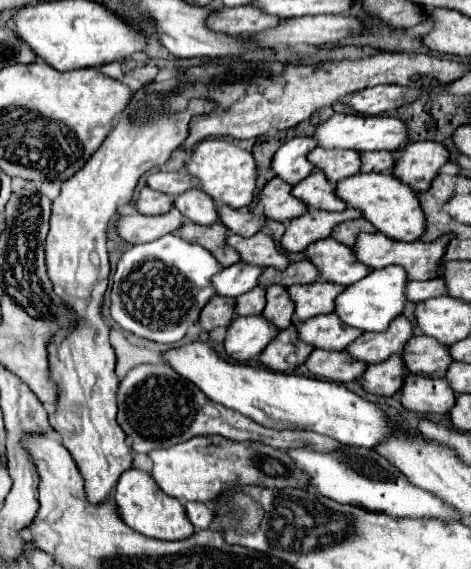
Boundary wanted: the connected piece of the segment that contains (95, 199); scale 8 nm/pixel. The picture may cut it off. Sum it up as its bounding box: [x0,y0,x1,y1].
[46,98,216,504]

